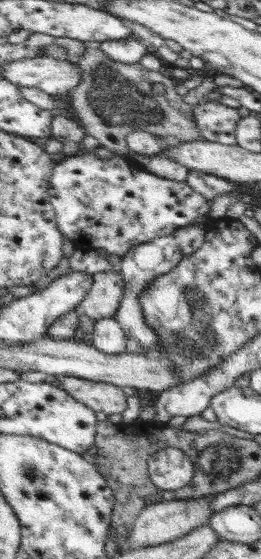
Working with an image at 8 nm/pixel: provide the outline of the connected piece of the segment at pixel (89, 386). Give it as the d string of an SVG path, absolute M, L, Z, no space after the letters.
M61 376L59 386L82 403L89 404L96 412L104 412L108 416L122 415L128 409L128 395L124 388L113 383Z

